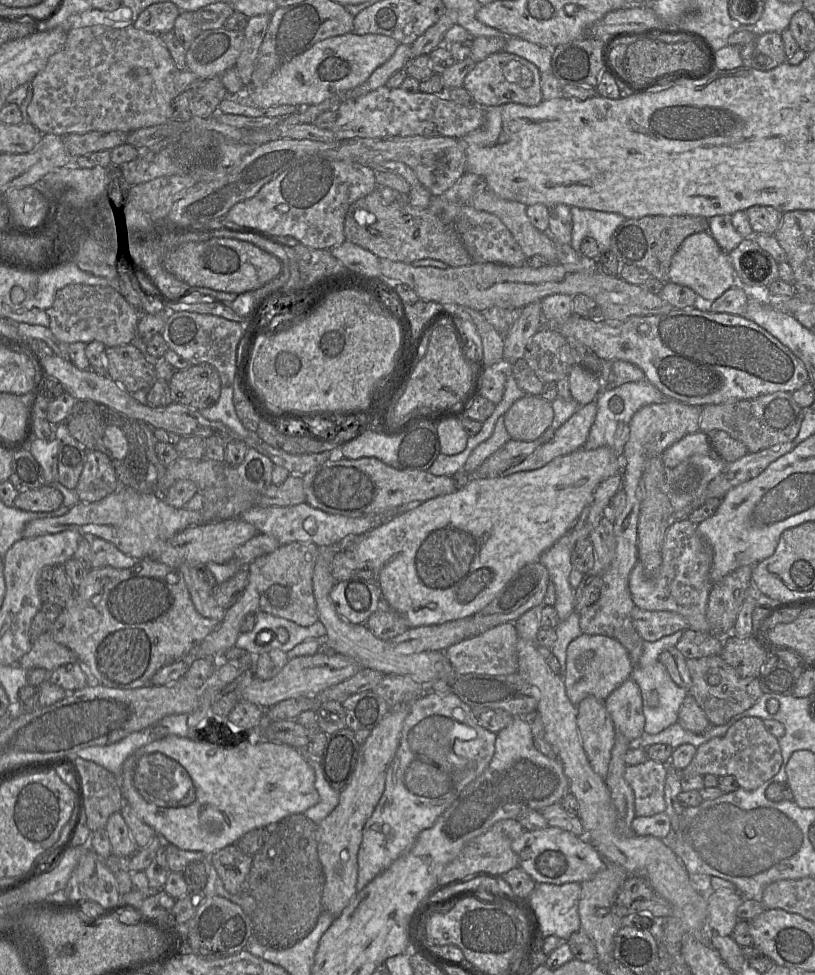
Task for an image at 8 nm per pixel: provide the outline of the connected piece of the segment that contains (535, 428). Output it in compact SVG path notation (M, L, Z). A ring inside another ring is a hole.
M526 394L517 400L503 415L511 439L538 440L551 426L554 410L551 402L541 396Z

